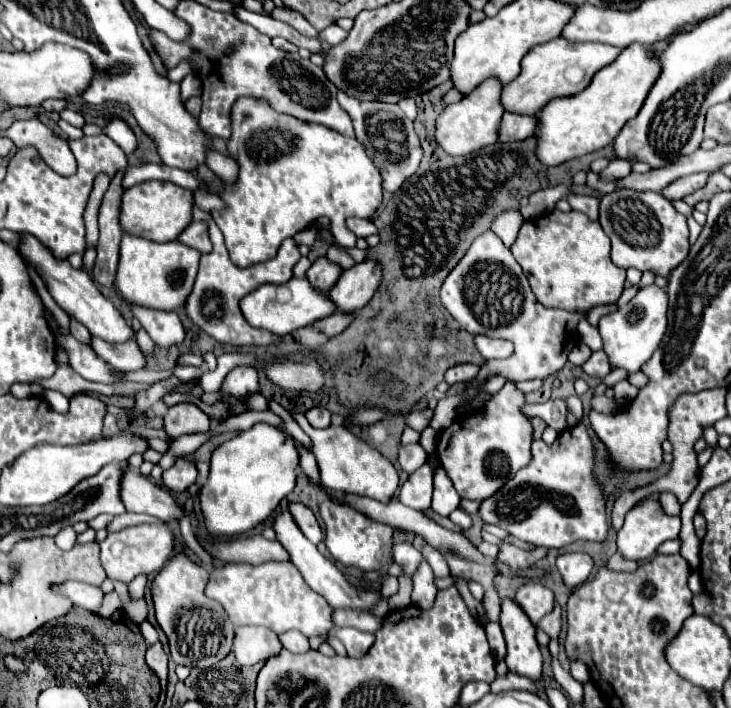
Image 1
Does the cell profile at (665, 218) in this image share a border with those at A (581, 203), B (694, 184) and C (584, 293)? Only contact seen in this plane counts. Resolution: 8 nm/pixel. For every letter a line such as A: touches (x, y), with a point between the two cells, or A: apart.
A: touches (599, 209)
B: touches (664, 196)
C: touches (610, 245)

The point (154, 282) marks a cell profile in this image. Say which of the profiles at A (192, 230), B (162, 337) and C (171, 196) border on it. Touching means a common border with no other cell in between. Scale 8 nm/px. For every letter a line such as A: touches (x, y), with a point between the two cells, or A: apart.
A: touches (188, 246)
B: touches (154, 308)
C: touches (149, 239)

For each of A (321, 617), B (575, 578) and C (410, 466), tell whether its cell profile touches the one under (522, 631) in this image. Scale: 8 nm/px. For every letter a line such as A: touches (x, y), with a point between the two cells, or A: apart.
A: apart
B: apart
C: apart

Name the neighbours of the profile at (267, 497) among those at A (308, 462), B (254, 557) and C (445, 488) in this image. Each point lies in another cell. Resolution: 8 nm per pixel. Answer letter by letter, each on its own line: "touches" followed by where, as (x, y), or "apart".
A: touches (297, 454)
B: touches (224, 539)
C: apart

